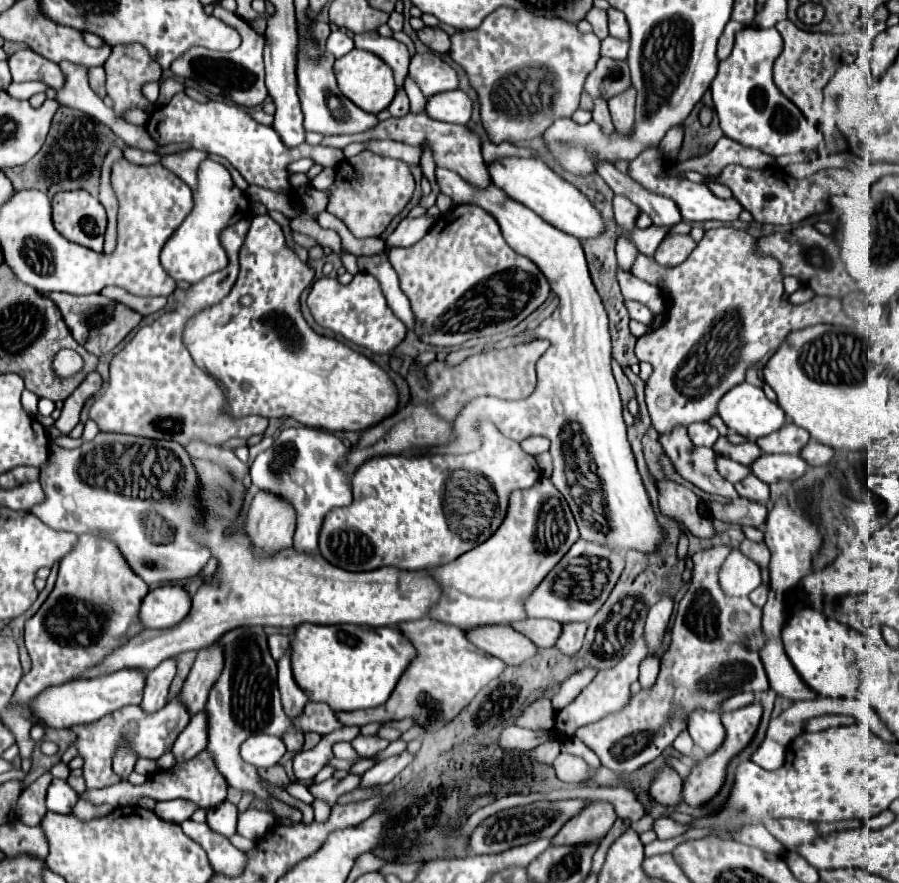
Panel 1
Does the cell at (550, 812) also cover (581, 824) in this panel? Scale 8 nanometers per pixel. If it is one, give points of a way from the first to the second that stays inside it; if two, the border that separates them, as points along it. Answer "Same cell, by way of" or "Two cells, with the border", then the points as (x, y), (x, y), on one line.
Two cells, with the border (552, 838), (568, 819), (578, 815), (587, 805), (588, 801)

